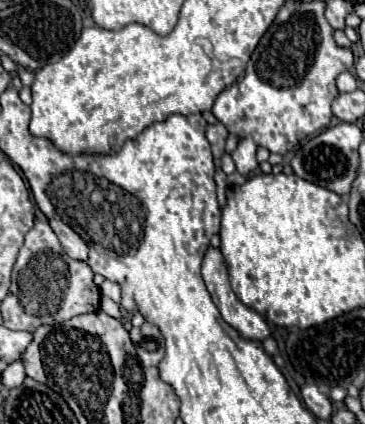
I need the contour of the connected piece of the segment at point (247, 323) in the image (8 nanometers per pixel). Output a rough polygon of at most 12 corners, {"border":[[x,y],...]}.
{"border":[[221,250],[203,258],[203,280],[223,320],[247,340],[265,340],[265,318],[231,290]]}

